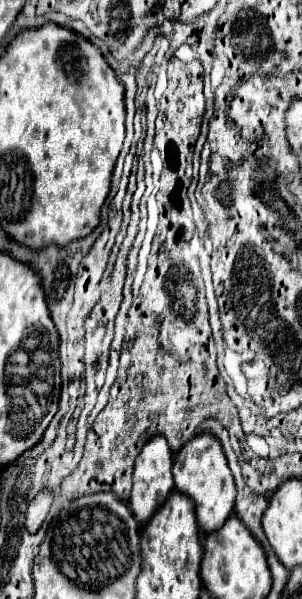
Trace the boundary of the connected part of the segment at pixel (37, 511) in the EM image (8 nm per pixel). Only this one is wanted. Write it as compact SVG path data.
M47 489L37 493L37 497L31 501L29 511L27 511L27 529L29 529L29 533L35 533L41 527L41 523L45 521L47 513L49 513L51 503L53 503L53 491L47 491Z

